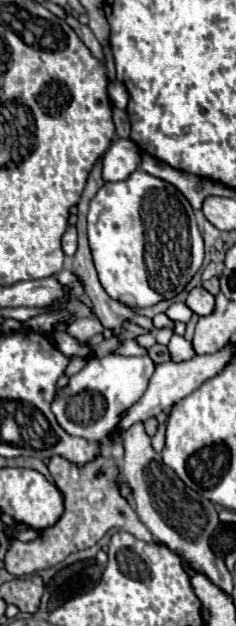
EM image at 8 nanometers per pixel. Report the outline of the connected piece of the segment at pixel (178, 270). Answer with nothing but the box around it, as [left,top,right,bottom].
[87,169,203,309]

